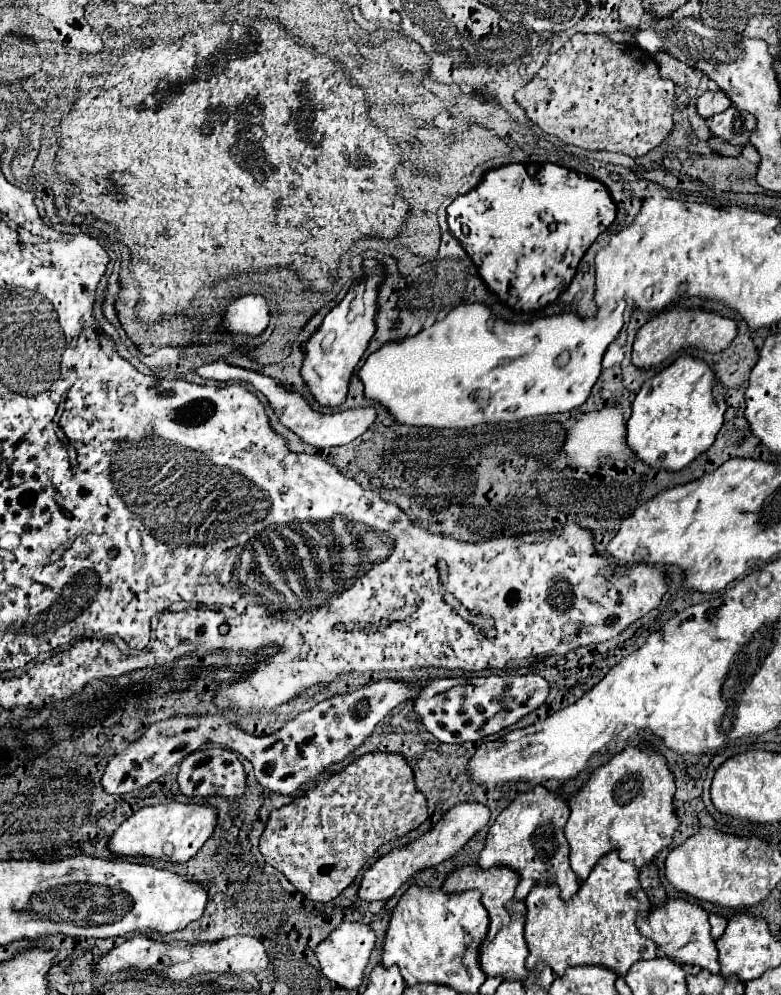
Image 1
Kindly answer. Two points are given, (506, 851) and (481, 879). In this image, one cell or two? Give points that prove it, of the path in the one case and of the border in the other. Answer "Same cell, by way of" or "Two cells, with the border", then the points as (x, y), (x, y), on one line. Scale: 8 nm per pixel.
Two cells, with the border (477, 863), (483, 870), (490, 870), (491, 868), (501, 866), (514, 870), (519, 875), (519, 883), (515, 890), (514, 901), (524, 901)

